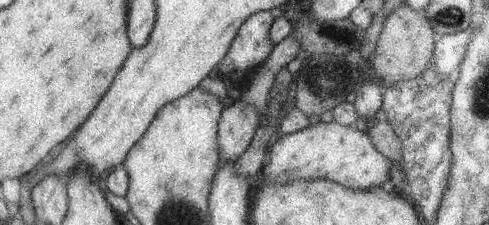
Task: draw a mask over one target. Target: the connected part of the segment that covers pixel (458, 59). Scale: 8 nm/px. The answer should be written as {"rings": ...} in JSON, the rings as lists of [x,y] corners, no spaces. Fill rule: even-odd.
{"rings":[[[466,28],[454,34],[442,36],[436,44],[433,44],[434,58],[436,62],[432,62],[432,68],[436,70],[438,78],[441,76],[450,76],[450,74],[458,74],[458,64],[462,64],[464,54],[466,54],[466,40],[470,40],[472,30]]]}

